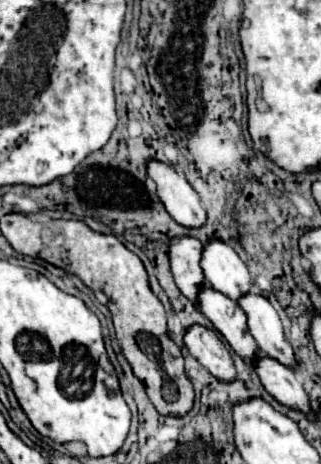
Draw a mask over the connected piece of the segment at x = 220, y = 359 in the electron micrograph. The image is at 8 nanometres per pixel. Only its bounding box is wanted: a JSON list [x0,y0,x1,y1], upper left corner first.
[184,324,236,382]

